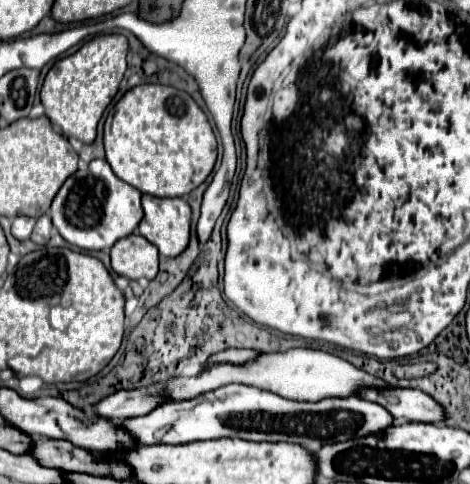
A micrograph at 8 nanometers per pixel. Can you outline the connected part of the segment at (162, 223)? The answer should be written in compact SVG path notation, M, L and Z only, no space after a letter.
M143 196L145 216L139 224L139 234L157 246L161 256L175 258L187 244L191 234L191 208L183 198Z

